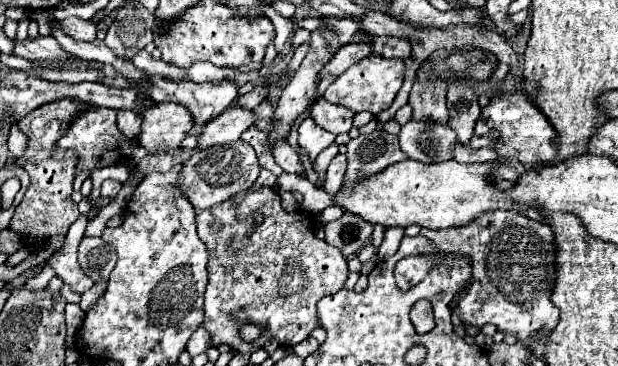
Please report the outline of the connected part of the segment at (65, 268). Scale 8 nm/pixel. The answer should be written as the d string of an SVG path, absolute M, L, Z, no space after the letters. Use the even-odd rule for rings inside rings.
M81 215L71 225L63 246L49 259L49 265L51 265L55 273L67 285L71 285L71 289L77 291L77 293L85 293L93 285L93 279L89 279L85 273L81 273L81 267L77 263L77 249L84 237L85 227L87 227L87 215Z

